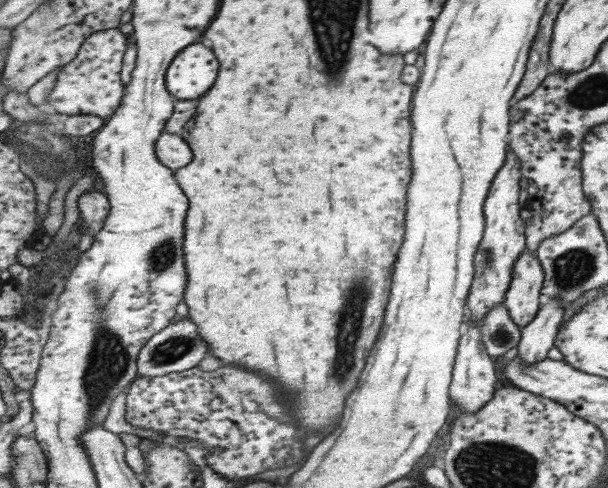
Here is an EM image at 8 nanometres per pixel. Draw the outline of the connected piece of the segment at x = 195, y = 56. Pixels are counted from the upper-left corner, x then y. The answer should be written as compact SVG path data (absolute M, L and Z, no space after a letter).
M195 43L173 59L166 79L175 99L191 100L203 97L219 77L219 61L213 49Z

